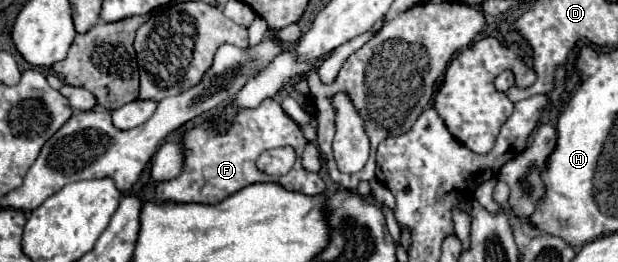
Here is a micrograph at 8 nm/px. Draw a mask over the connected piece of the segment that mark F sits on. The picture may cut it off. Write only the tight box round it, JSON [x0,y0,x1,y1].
[155,98,325,204]

